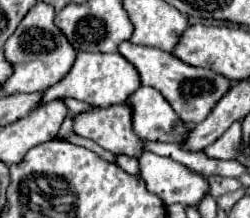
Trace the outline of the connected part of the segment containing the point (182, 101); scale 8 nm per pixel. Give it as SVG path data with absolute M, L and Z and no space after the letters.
M121 43L119 45L119 53L131 61L139 75L141 75L141 83L147 87L157 89L175 109L175 113L187 121L187 123L201 123L211 109L219 103L219 99L231 89L231 81L211 69L203 69L203 67L193 67L183 63L181 59L177 59L173 53L161 51L157 47L147 47L147 45L135 45L135 43Z

